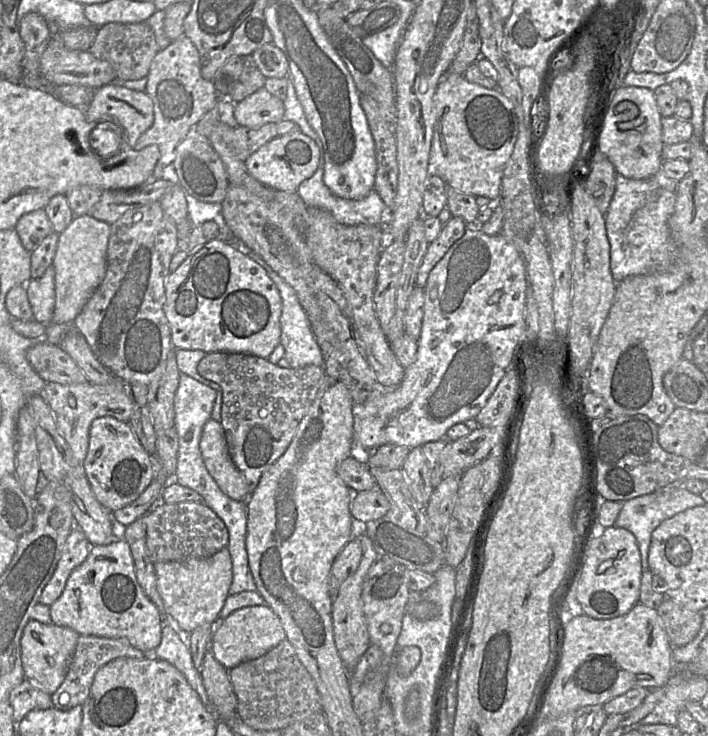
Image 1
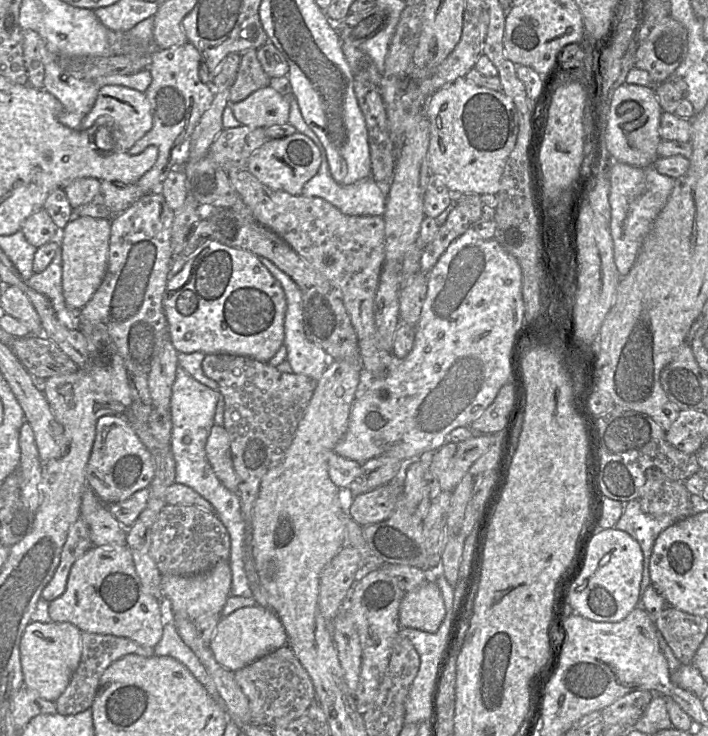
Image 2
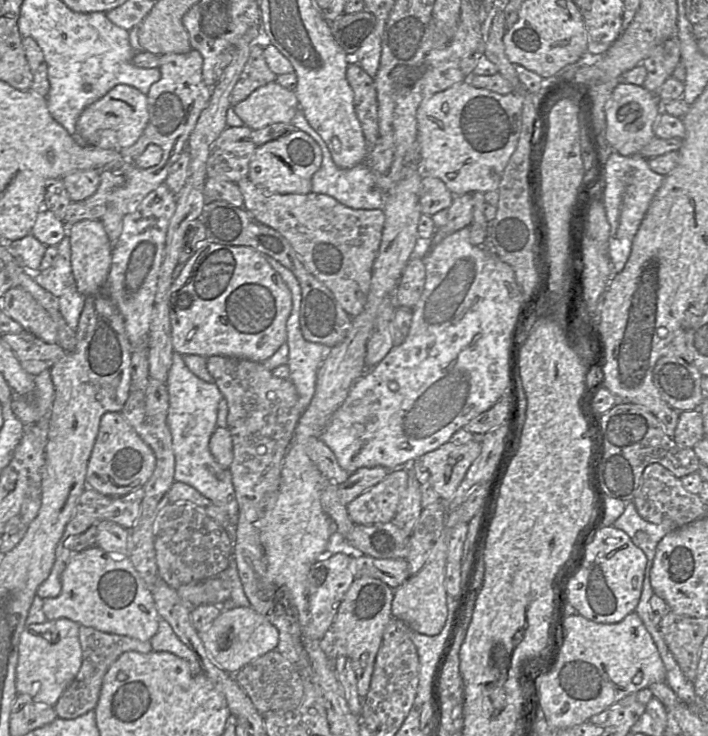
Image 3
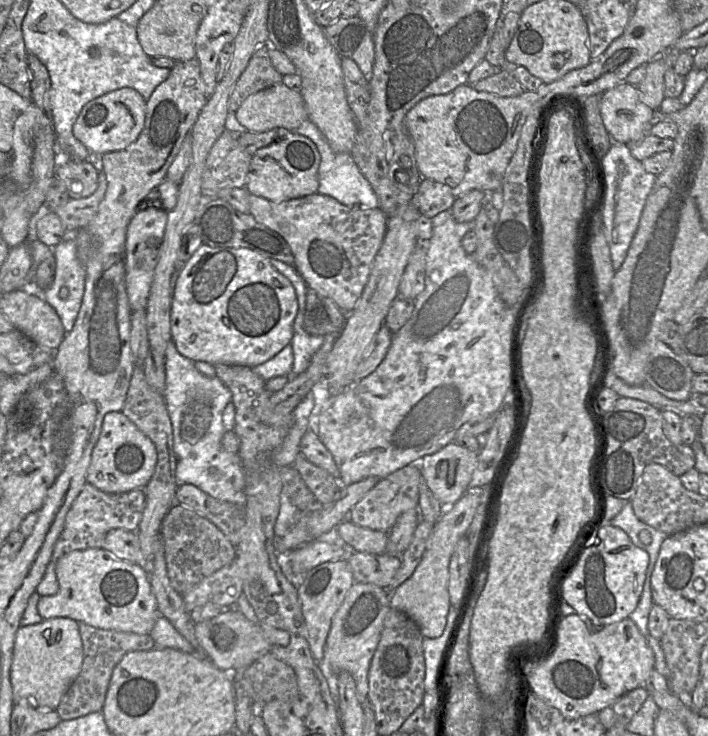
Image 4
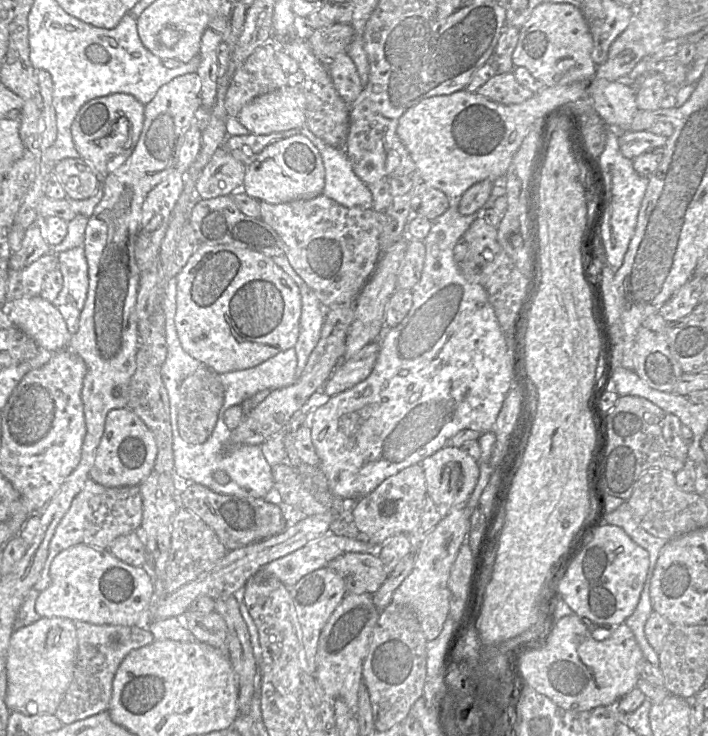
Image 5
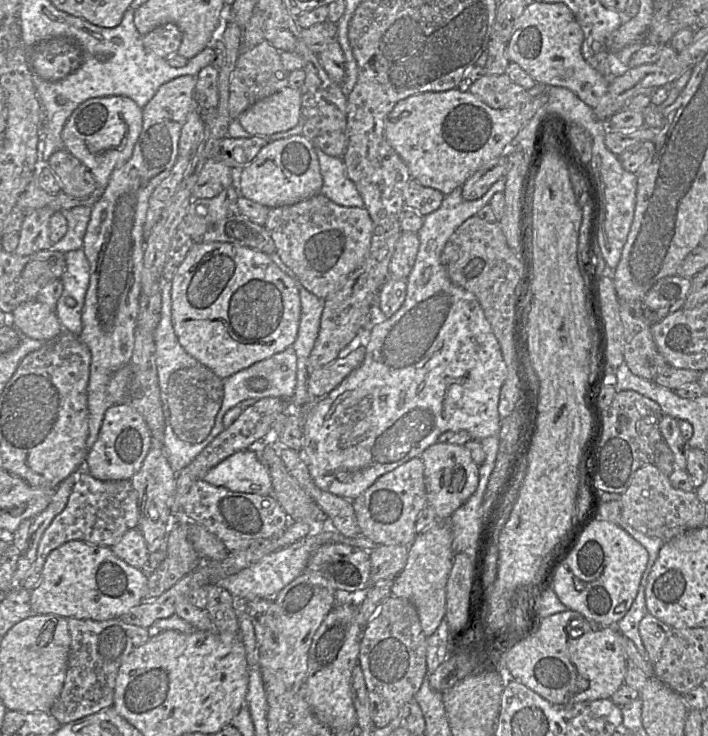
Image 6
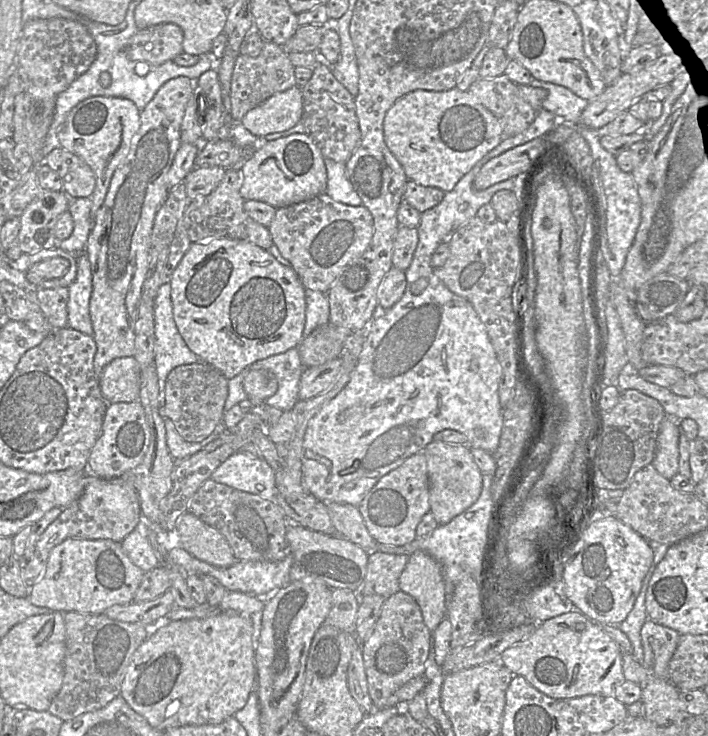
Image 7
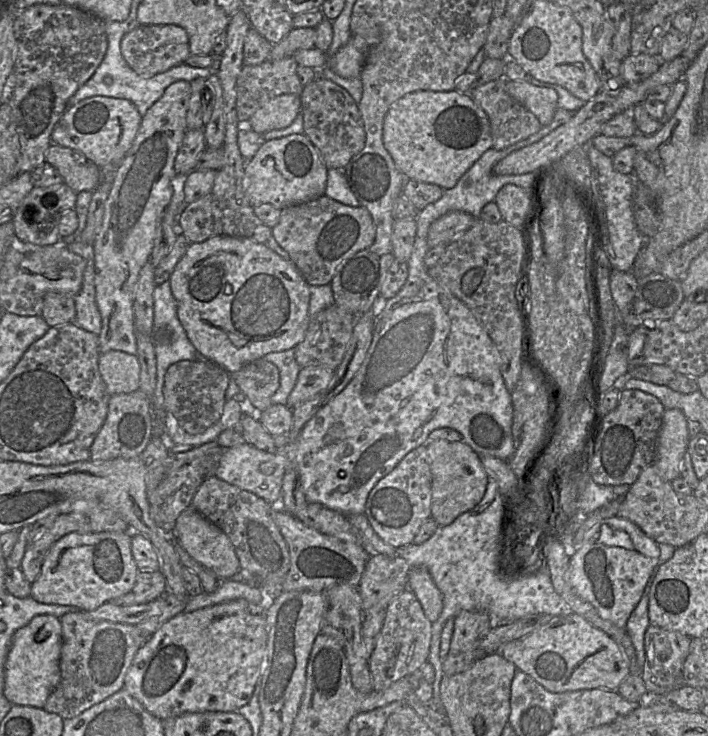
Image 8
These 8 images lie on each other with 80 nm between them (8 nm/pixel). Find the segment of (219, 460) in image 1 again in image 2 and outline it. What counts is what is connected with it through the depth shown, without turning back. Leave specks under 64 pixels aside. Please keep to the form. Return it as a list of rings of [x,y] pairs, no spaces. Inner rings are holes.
[[[213,425],[205,451],[217,478],[228,490],[237,494],[239,480],[233,467],[229,434],[224,426]]]

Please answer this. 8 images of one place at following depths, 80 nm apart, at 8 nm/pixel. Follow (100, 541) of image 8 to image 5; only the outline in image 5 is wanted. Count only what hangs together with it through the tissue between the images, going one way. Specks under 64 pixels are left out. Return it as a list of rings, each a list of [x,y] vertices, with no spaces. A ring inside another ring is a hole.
[[[75,544],[59,552],[49,568],[50,585],[35,601],[41,617],[62,617],[97,625],[147,628],[150,608],[155,600],[154,579],[143,566],[132,566],[112,555],[108,549]]]

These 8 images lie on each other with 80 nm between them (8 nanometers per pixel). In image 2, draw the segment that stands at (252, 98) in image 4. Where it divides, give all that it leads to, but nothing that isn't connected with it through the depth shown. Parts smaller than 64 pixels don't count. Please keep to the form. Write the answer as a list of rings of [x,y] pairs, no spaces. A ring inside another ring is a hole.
[[[269,85],[231,104],[235,119],[250,128],[266,128],[288,123],[289,109],[289,97],[279,94]]]

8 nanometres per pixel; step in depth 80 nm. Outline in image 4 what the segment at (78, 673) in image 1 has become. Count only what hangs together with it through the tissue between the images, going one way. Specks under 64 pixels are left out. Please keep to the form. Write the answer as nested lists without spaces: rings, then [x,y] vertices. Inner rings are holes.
[[[85,623],[79,624],[83,647],[83,662],[80,673],[62,697],[56,712],[61,720],[72,720],[103,708],[111,674],[122,657],[130,651],[148,651],[156,647],[152,637],[132,632],[120,632],[95,628]]]

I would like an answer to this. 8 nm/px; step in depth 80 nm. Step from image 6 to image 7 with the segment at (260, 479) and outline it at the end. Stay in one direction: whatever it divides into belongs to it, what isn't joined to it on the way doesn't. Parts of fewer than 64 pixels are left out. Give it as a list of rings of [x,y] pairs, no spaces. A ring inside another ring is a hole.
[[[238,451],[212,473],[212,480],[234,489],[276,501],[275,475],[264,460]]]

